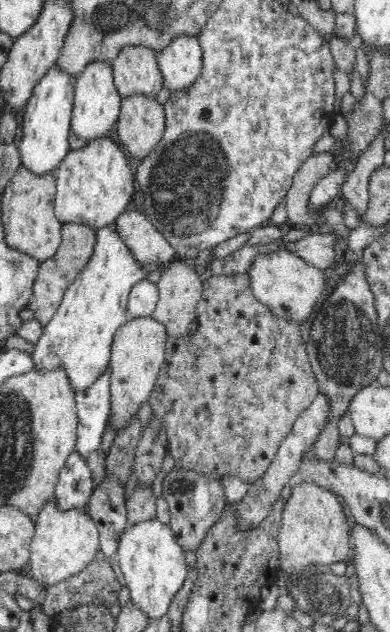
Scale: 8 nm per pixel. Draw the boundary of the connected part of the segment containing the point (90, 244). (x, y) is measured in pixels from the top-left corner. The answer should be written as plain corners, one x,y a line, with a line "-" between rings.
65,222
62,226
62,240
60,248
51,259
40,263
38,274
33,282
33,293
29,307
34,311
34,316
42,326
47,325
55,314
61,303
66,287
73,281
74,277
85,268
93,255
96,234
91,226
81,222

